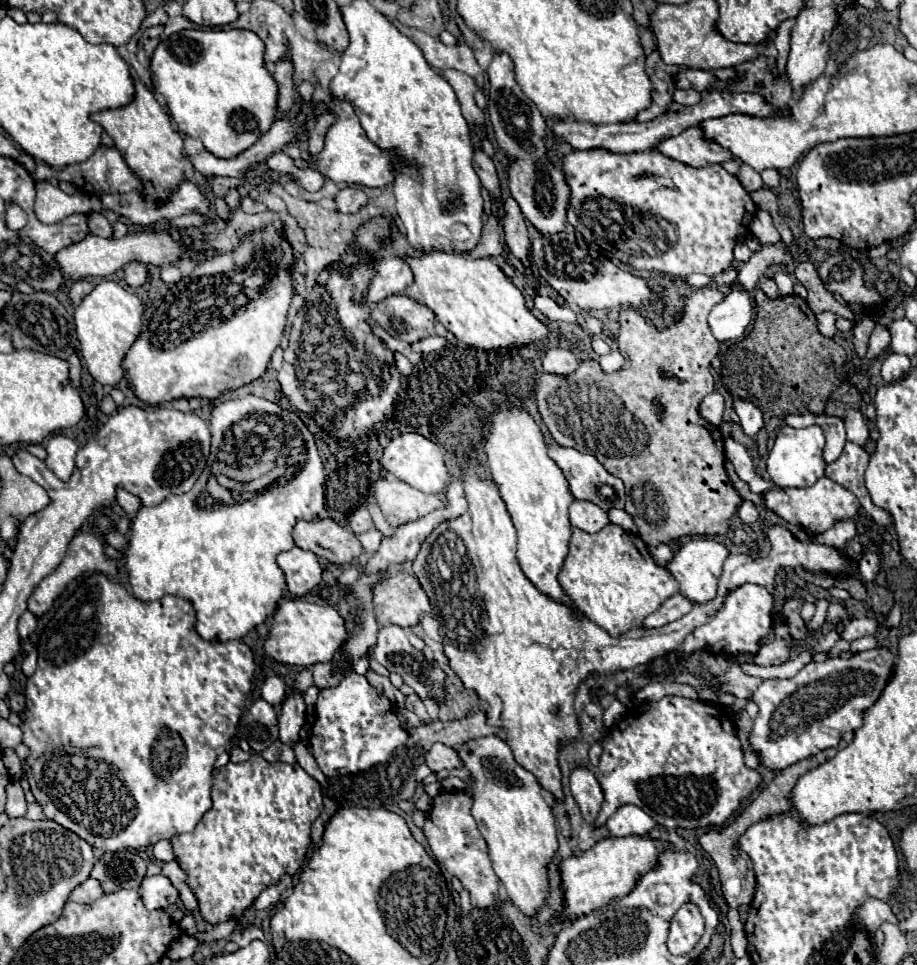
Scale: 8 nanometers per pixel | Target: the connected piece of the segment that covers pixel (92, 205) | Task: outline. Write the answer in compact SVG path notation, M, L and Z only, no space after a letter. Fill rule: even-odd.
M38 182L36 184L36 204L34 212L40 222L54 224L64 220L70 214L88 214L88 212L102 212L102 204L96 196L88 194L64 194L58 186L52 186L50 182Z

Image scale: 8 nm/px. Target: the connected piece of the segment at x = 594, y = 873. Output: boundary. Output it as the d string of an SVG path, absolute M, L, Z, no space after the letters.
M626 836L626 838L608 838L600 840L588 852L570 856L560 862L562 888L564 888L564 914L566 918L582 916L604 908L606 904L624 898L642 874L658 866L660 856L670 848L666 840L646 838L646 836Z

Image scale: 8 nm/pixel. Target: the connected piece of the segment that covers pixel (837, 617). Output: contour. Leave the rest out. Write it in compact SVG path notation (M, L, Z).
M832 602L832 604L830 604L830 608L828 608L826 624L836 624L836 622L840 622L840 620L844 618L844 614L846 614L844 606L842 606L842 604L838 604L838 602Z

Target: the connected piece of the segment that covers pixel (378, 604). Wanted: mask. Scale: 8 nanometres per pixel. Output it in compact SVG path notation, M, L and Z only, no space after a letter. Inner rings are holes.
M398 572L376 584L374 594L374 616L380 626L396 624L400 628L416 626L422 612L432 612L426 592L422 590L416 576Z

